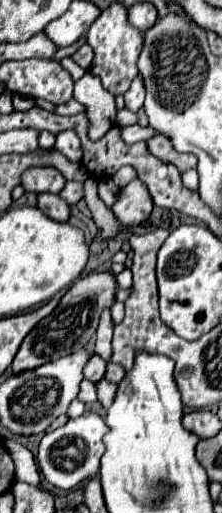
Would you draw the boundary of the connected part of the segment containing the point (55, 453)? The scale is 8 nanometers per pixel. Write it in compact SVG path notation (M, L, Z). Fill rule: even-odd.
M86 411L84 415L70 419L66 425L58 427L56 431L46 433L38 449L38 467L44 479L58 489L72 489L80 481L96 475L100 469L100 457L104 453L102 437L106 433L108 433L106 421L94 411Z

